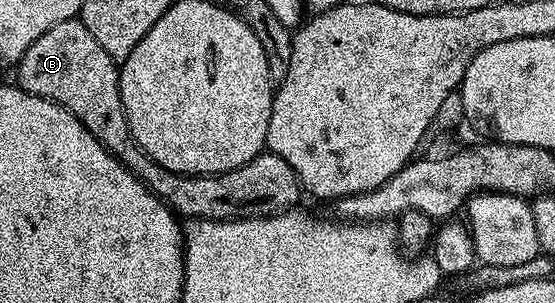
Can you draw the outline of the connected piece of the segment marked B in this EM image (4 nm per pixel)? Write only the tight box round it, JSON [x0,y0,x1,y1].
[17,17,301,222]

